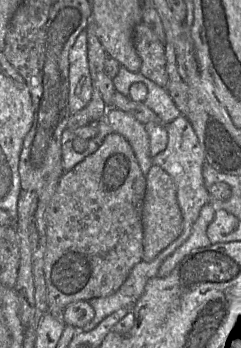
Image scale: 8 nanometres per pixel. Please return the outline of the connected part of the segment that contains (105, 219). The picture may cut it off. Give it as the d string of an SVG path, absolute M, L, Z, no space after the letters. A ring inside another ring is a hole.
M110 132L99 148L60 178L46 211L47 247L44 256L44 278L48 313L60 316L70 304L107 297L124 283L131 270L143 261L143 202L146 176L135 153L122 135Z

